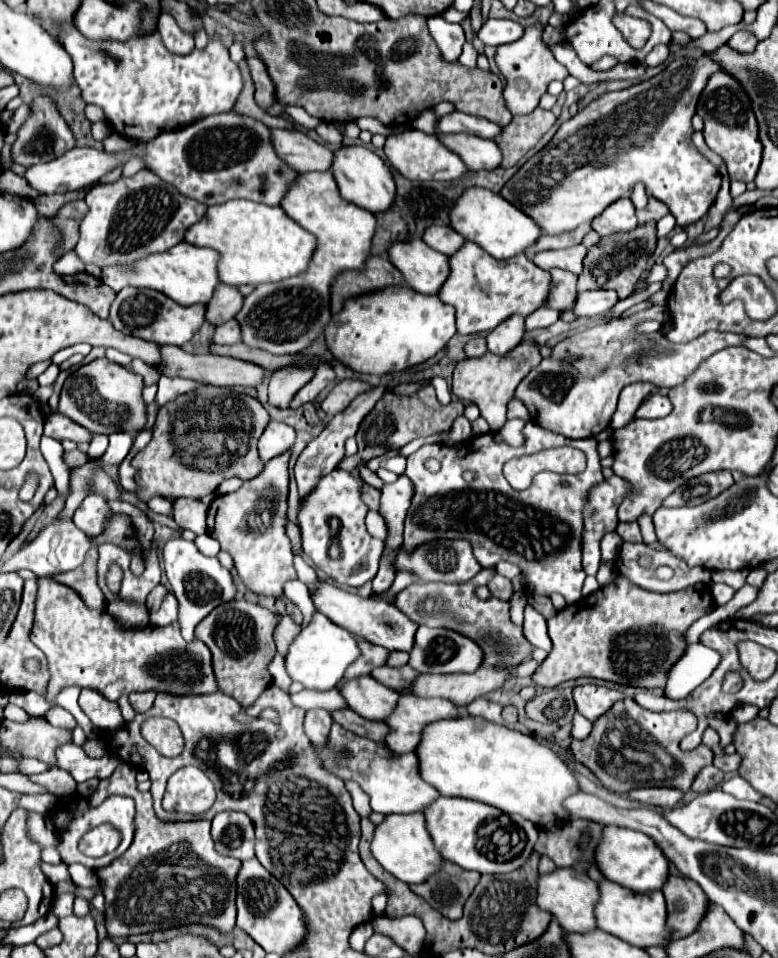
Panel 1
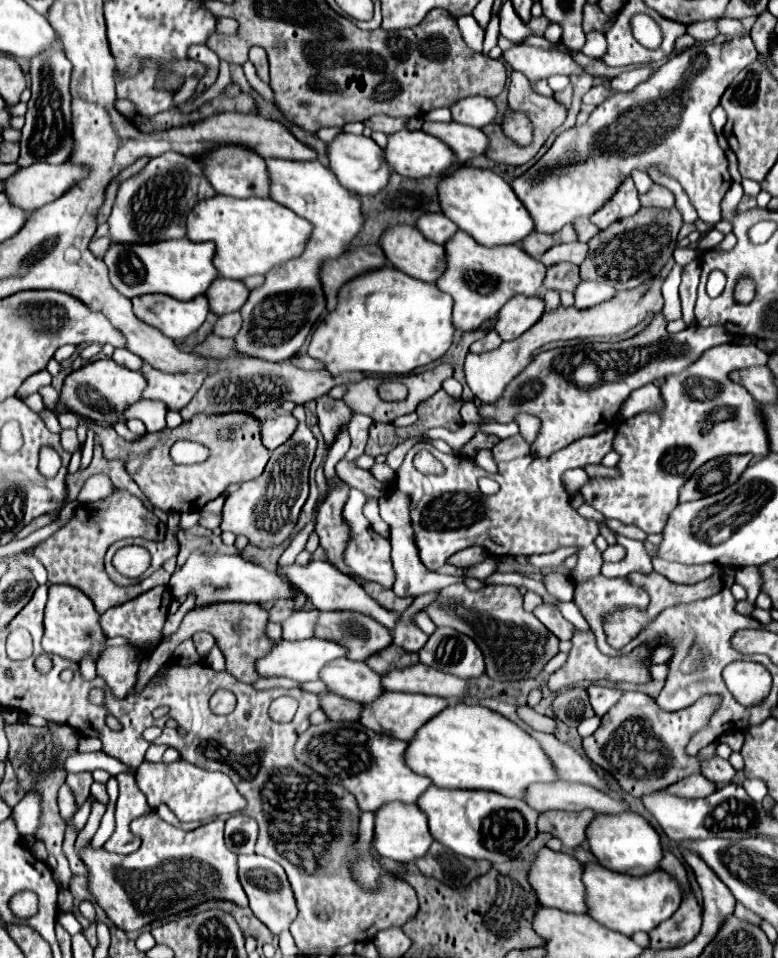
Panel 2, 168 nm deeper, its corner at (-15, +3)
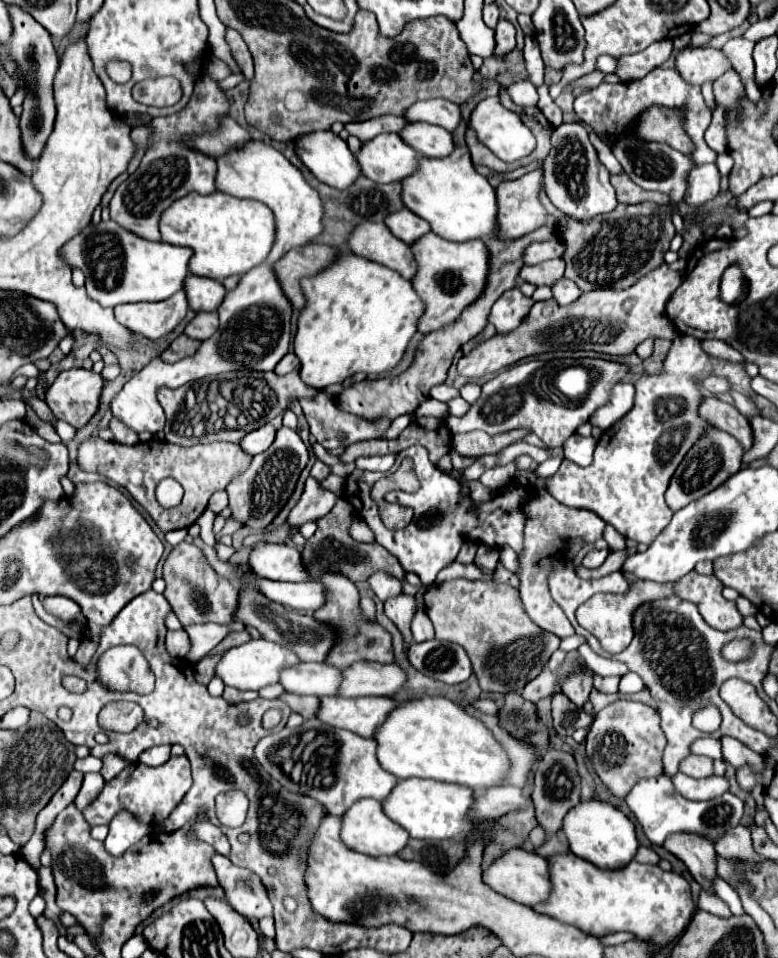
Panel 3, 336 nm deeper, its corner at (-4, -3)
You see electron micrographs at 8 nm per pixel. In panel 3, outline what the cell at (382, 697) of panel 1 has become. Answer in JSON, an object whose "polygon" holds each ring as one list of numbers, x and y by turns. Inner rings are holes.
{"polygon":[[301,663,281,673,281,685,297,695,335,697,339,695,341,669,329,663]]}

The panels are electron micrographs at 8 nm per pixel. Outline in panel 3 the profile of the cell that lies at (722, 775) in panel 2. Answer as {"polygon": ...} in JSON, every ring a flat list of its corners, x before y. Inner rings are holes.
{"polygon":[[689,755,681,767,681,773,693,777,693,779,705,779,709,775,713,775,713,761,709,757,701,757,701,755]]}

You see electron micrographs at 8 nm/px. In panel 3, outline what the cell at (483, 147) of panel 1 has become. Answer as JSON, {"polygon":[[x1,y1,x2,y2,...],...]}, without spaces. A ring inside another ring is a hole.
{"polygon":[[409,123,399,135,423,157,447,157,453,151,453,135,437,125]]}

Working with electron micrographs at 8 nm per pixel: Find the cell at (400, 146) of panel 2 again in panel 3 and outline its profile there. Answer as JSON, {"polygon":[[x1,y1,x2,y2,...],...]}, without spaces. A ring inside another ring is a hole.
{"polygon":[[381,133,365,141,355,155,361,163,361,173,377,183,403,181,419,169,421,159,421,155,397,133]]}

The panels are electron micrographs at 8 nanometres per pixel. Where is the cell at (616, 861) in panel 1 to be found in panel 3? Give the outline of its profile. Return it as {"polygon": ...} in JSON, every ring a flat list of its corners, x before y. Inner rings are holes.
{"polygon":[[597,799,575,805,575,809,571,809,563,821,563,833,569,841,569,851,599,869,623,869,629,865,629,861,633,861,639,847,635,825,629,821,629,817,613,805]]}

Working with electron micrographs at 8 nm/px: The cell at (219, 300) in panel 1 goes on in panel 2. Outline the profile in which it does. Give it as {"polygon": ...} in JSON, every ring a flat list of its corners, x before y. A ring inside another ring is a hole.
{"polygon":[[218,277,208,287,206,299,208,299,208,305,210,305,210,311,212,313,224,315,224,313,238,311,246,303,248,289,244,287,242,281]]}

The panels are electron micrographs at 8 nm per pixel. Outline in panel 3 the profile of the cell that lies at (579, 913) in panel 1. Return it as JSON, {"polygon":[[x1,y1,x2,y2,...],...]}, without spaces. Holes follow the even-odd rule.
{"polygon":[[509,849,507,853,503,853,503,857,499,857,483,873,483,881,497,893,501,893,517,903,529,905,529,907,535,907,537,903,547,901,549,893,551,893,551,873,549,873,547,859,543,859,537,853,525,851,525,849]]}

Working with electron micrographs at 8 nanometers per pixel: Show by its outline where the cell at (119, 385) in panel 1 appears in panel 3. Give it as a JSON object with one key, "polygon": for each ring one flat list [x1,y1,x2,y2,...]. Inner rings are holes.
{"polygon":[[69,369,57,375,57,381,53,381,47,389,47,405,51,407,53,415,61,421,67,421,75,429,85,427,91,417,99,411,99,401,101,401,101,391,105,387,105,379,91,371,91,369]]}

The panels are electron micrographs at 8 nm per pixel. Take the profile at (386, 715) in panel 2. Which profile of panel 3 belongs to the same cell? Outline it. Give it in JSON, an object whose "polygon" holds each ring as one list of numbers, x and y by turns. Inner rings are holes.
{"polygon":[[321,697,317,719,361,737,373,737,389,713,399,705,399,701,389,697]]}

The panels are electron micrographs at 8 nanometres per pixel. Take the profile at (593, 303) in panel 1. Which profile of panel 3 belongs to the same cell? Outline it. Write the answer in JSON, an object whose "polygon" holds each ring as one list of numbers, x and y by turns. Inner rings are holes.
{"polygon":[[561,279,553,285,553,299,559,303,559,305,569,305,573,301,577,301,577,297,581,297,581,289,569,281,569,279]]}

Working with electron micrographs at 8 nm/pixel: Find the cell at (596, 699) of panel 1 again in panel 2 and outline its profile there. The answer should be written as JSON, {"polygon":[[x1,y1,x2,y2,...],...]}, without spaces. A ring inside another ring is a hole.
{"polygon":[[590,685,586,691,590,695,592,709,596,711,598,717,602,717,610,707,614,707,622,695,620,689,610,689,610,687,602,687,602,685]]}

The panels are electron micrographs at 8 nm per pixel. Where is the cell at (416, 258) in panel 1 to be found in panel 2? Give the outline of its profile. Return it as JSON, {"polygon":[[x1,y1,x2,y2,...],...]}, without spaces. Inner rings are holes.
{"polygon":[[388,227,380,235,380,247,384,249,388,263,416,279,436,283,444,273,446,259,442,245,424,239,416,227]]}

